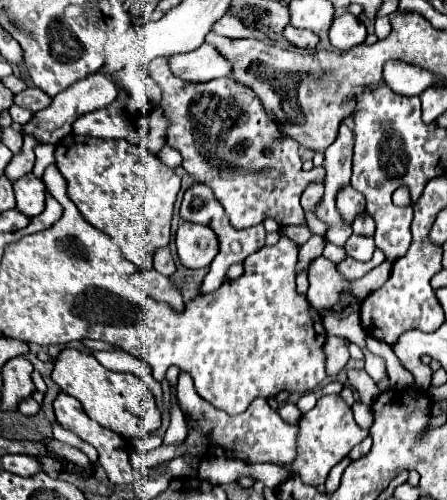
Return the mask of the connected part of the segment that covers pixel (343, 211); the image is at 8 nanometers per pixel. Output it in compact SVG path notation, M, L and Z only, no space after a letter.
M352 185L342 187L336 195L336 207L340 217L344 219L344 223L352 225L352 221L366 211L366 203L364 203L364 195L360 195L358 191L352 189Z

